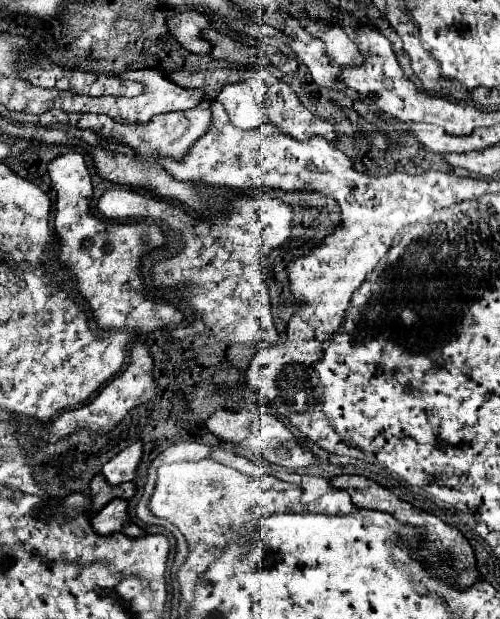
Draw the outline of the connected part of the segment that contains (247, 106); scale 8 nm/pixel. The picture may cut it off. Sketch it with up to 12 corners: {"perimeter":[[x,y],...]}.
{"perimeter":[[228,84],[220,102],[240,130],[266,122],[246,84]]}

